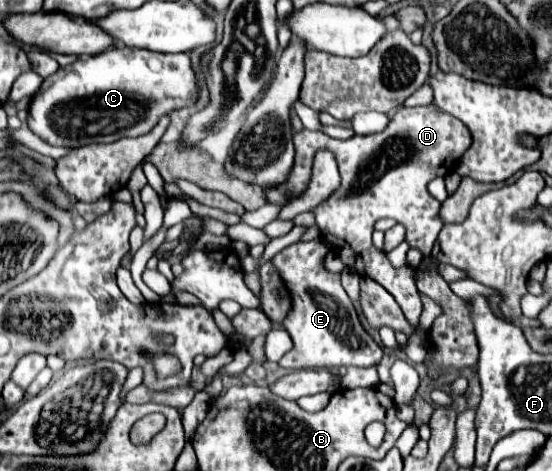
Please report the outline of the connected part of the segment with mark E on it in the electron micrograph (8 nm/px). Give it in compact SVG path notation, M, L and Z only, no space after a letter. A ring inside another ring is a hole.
M314 239L308 243L298 241L272 259L294 299L294 311L290 311L284 323L284 329L294 341L294 347L278 363L290 371L306 367L334 369L338 363L358 365L366 369L376 367L382 359L382 349L362 329L352 301L340 285L340 273L330 273L320 265L326 253L328 243L324 239Z

